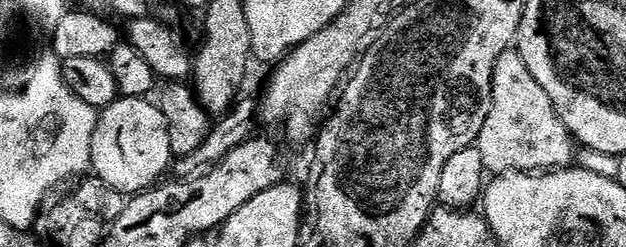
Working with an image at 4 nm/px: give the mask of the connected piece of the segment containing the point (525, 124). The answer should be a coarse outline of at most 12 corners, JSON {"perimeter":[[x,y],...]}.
{"perimeter":[[520,53],[477,136],[493,175],[568,169],[575,142]]}

